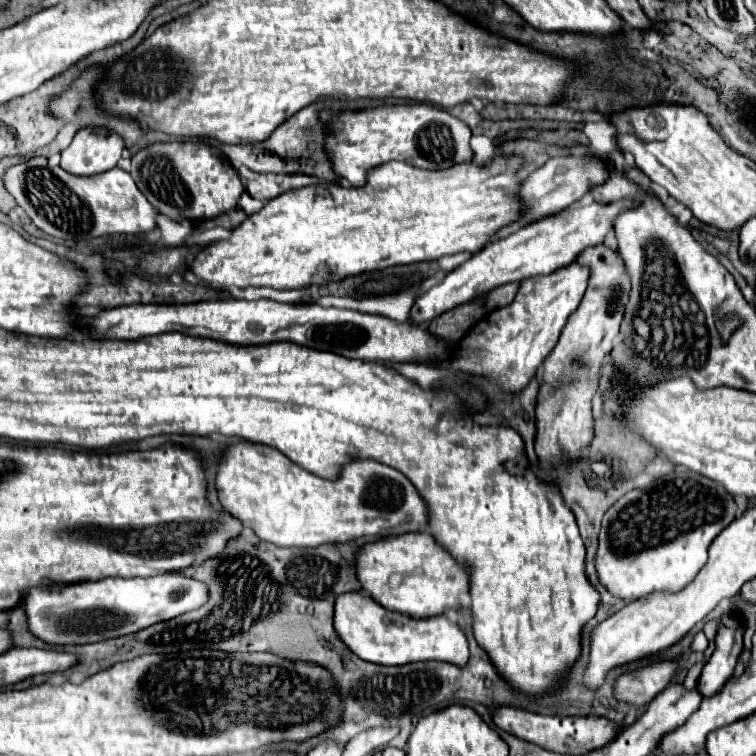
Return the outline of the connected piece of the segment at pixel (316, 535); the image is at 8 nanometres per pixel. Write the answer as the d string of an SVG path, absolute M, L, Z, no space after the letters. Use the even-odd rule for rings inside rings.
M253 442L229 444L229 450L221 460L217 472L217 494L221 506L227 512L239 518L245 526L251 526L261 540L273 542L277 546L317 548L321 544L351 542L361 536L383 534L389 530L395 530L395 534L399 530L407 532L413 524L419 530L429 522L429 510L425 500L419 496L411 480L395 468L389 468L375 460L355 460L343 468L339 480L331 482L307 472L299 464L293 464L285 454L277 452L277 448Z

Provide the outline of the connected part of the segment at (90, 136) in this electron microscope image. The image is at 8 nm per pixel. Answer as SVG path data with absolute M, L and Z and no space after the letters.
M81 128L61 152L61 168L77 176L93 176L111 170L121 160L125 142L107 128Z

